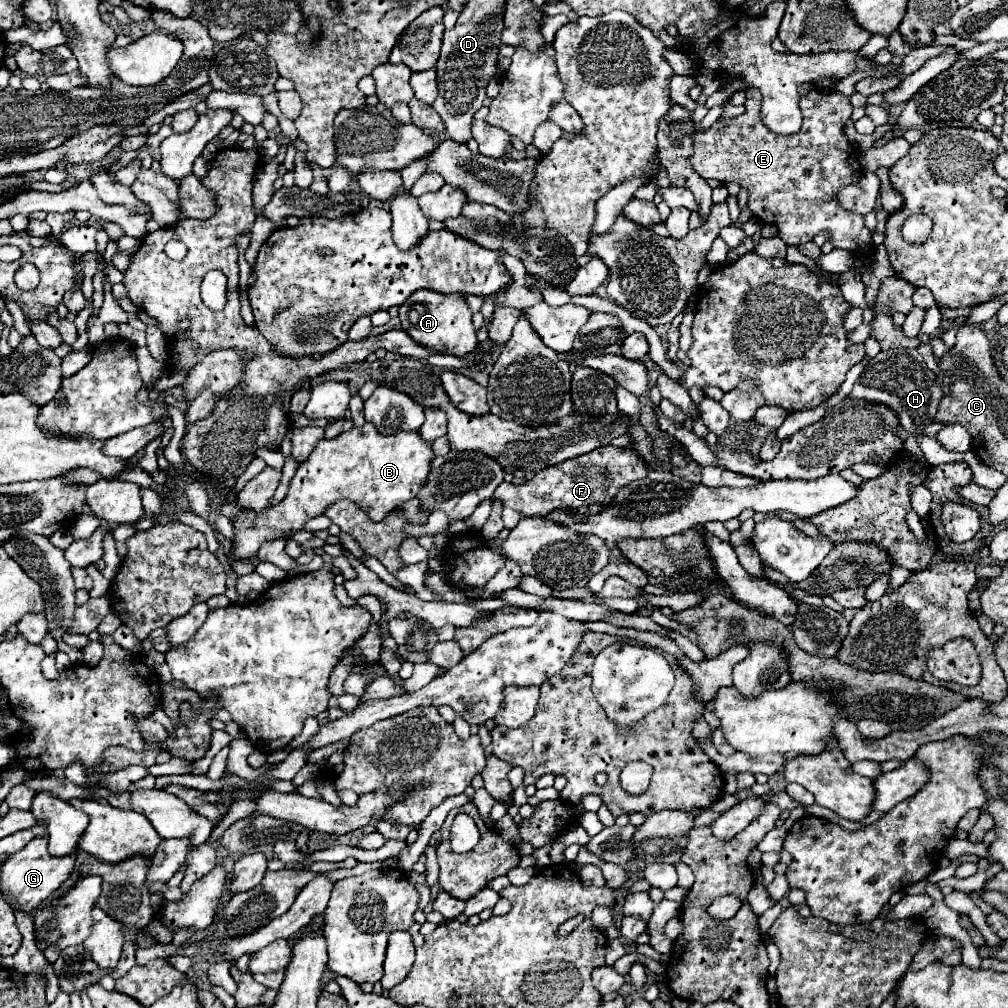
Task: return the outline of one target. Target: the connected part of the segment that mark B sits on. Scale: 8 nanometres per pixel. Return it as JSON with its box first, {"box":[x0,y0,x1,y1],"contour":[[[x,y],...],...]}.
{"box":[232,422,434,560],"contour":[[[366,422],[362,428],[352,428],[348,432],[342,432],[334,440],[320,440],[312,450],[310,460],[298,466],[296,476],[290,482],[290,490],[280,504],[276,504],[274,508],[264,508],[260,514],[248,512],[248,510],[242,510],[238,514],[238,518],[234,520],[234,546],[232,546],[234,556],[240,560],[250,560],[252,556],[256,556],[258,548],[264,542],[286,538],[288,530],[302,530],[302,526],[310,518],[324,514],[324,508],[328,508],[328,504],[334,504],[336,500],[342,500],[342,498],[348,498],[360,504],[360,508],[364,508],[374,522],[380,522],[388,512],[398,508],[402,502],[418,496],[420,488],[428,482],[432,460],[434,460],[432,442],[422,440],[420,432],[398,432],[398,434],[384,436],[370,422]]]}

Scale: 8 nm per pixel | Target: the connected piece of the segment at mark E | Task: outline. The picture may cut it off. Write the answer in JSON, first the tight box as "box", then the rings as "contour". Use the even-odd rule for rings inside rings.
{"box":[692,82,872,254],"contour":[[[810,82],[810,90],[802,94],[800,108],[804,114],[804,124],[800,132],[792,136],[780,136],[770,132],[762,118],[761,94],[758,89],[750,87],[746,91],[746,112],[730,118],[726,122],[716,122],[710,130],[696,130],[694,132],[694,156],[692,156],[692,166],[702,178],[716,178],[720,182],[738,182],[740,186],[746,186],[750,192],[748,208],[754,212],[754,216],[764,222],[764,224],[774,224],[780,232],[780,238],[786,244],[794,244],[794,240],[812,240],[818,232],[828,230],[830,242],[836,248],[852,250],[854,254],[870,252],[872,246],[872,232],[864,226],[864,216],[848,212],[840,206],[838,202],[838,190],[856,184],[860,180],[860,164],[858,164],[858,148],[848,144],[848,138],[844,134],[844,124],[848,122],[852,114],[852,104],[850,98],[840,94],[840,92],[822,92]]]}

